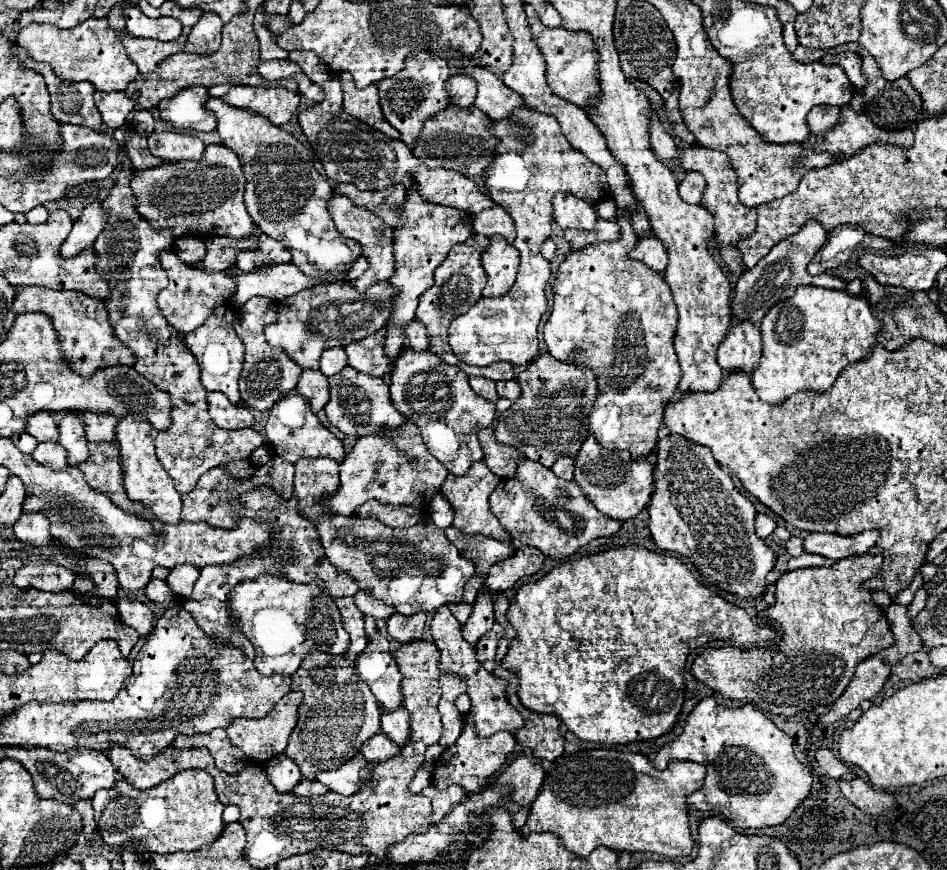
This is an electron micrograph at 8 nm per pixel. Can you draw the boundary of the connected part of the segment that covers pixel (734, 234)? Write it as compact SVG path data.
M690 147L682 153L680 157L680 163L686 171L698 171L704 175L706 179L706 191L704 191L704 197L702 197L702 203L716 219L716 243L720 245L720 255L722 259L726 261L726 267L740 275L742 269L744 269L744 263L740 259L740 253L736 249L736 243L750 235L754 229L756 229L756 209L750 209L750 207L744 207L740 201L738 201L738 185L736 185L736 173L734 169L730 167L730 161L728 161L728 155L720 153L720 151L714 151L714 149L704 149L704 147Z

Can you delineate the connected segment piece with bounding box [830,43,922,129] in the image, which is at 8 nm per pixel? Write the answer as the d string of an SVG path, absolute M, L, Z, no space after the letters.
M844 43L830 51L856 51L862 57L862 67L864 67L864 73L870 83L864 87L866 115L872 123L876 123L878 127L884 127L884 129L916 129L916 123L922 119L922 101L920 101L918 91L910 85L908 79L896 79L896 81L884 79L880 75L880 67L878 67L876 59L872 59L872 55L864 53L858 43Z

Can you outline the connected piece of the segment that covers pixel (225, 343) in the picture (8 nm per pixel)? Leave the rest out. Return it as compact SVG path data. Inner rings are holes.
M224 305L218 307L208 323L204 323L202 327L198 327L196 331L188 333L184 337L188 349L192 351L192 355L196 357L198 365L200 365L200 375L202 375L202 383L208 391L222 391L232 403L240 403L240 391L238 391L238 377L244 365L244 345L238 339L234 327L234 309L232 305Z

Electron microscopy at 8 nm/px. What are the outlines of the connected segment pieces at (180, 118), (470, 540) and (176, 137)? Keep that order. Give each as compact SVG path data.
M202 85L184 87L170 99L162 99L158 105L160 117L172 123L176 129L196 129L196 131L214 131L216 119L212 111L204 107L206 91Z
M454 527L446 529L446 537L450 539L450 543L470 561L474 561L476 565L476 575L472 577L470 583L466 583L466 591L464 591L464 603L472 605L474 603L474 595L478 593L480 585L484 583L488 569L496 563L502 561L506 557L510 557L514 553L514 545L508 543L500 543L482 535L464 535L462 531L456 531Z
M154 131L148 135L148 149L152 155L164 159L164 161L198 161L204 155L206 145L192 135L182 135L182 133L172 133L164 131L158 133Z

